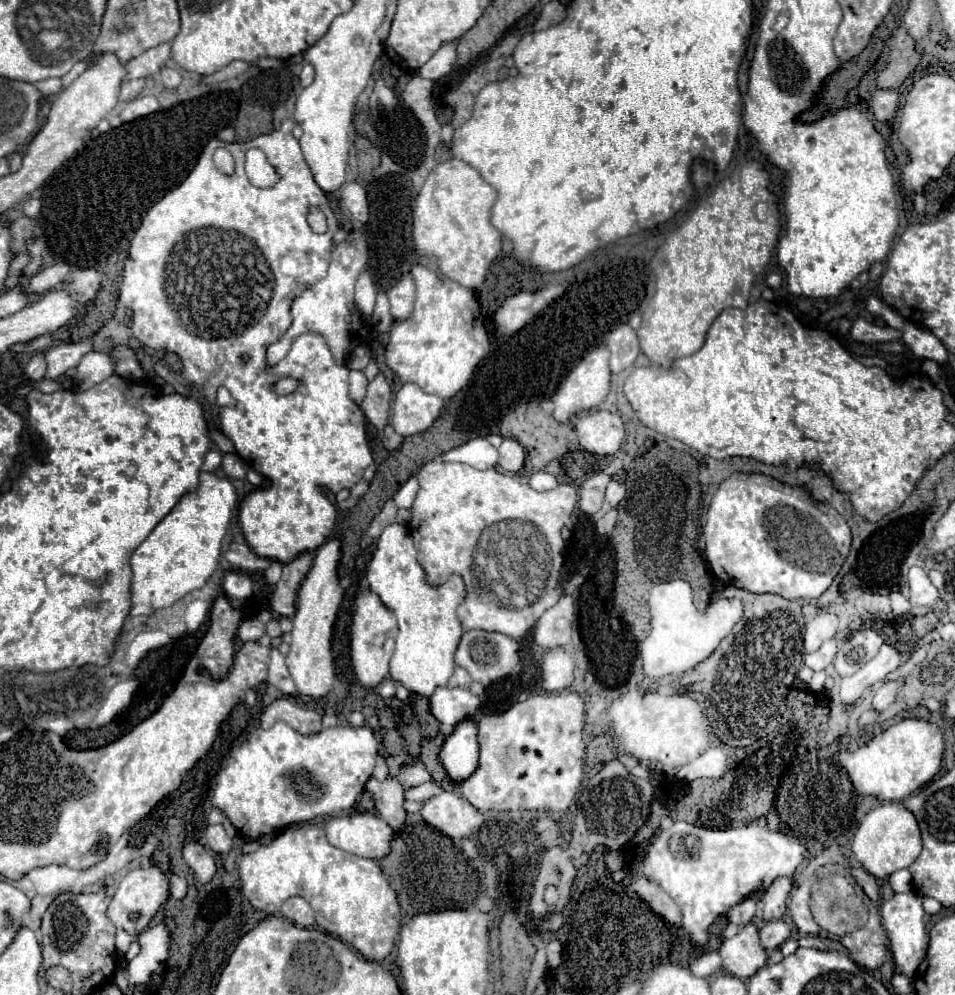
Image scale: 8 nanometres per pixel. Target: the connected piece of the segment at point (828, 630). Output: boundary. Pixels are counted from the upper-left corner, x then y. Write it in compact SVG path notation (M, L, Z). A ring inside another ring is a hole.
M819 614L815 618L811 618L805 624L805 652L815 652L825 640L833 638L837 632L837 616L835 614Z

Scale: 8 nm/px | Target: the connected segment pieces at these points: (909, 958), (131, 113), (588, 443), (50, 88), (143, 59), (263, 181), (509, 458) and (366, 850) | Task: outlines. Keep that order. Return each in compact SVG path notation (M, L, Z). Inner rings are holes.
M911 890L911 892L895 894L891 900L883 902L883 906L881 906L883 928L889 934L889 944L891 944L895 964L901 970L901 974L905 974L905 976L913 976L915 970L919 968L919 964L923 962L923 956L927 954L929 936L925 932L925 912L923 912L921 902L923 902L923 896L919 896L917 892Z
M139 96L125 104L125 108L121 110L121 118L123 118L123 122L131 122L135 118L153 114L157 110L159 110L159 100L155 96Z
M587 410L575 416L575 436L583 450L599 456L611 456L623 444L625 426L613 412Z
M47 78L47 80L41 80L35 84L43 96L49 96L49 94L57 94L61 88L63 88L63 82L59 78Z
M167 42L149 48L141 56L127 62L127 80L147 78L147 76L157 74L161 70L161 64L165 64L169 60L169 56L171 56L171 46Z
M251 148L251 150L247 152L245 172L247 172L247 178L251 180L251 184L253 184L253 186L259 186L259 188L275 186L277 180L281 178L281 176L277 174L277 170L267 162L265 154L263 154L259 148Z
M505 438L499 446L499 466L505 472L519 472L525 464L525 448L515 438Z
M349 814L329 820L327 838L335 848L379 860L391 852L391 826L377 814Z

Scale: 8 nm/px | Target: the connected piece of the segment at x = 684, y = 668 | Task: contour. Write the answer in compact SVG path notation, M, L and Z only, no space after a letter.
M669 580L657 584L651 590L649 612L653 628L649 636L639 644L639 658L643 660L643 670L649 678L663 678L685 674L707 660L719 642L727 638L733 626L743 618L743 602L737 598L719 598L715 592L707 608L699 612L693 604L689 584L685 580Z

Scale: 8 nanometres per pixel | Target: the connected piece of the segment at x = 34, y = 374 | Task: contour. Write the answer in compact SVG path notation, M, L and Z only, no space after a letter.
M33 354L33 358L25 366L25 374L31 380L41 380L45 376L45 370L47 370L47 362L43 360L43 354Z

